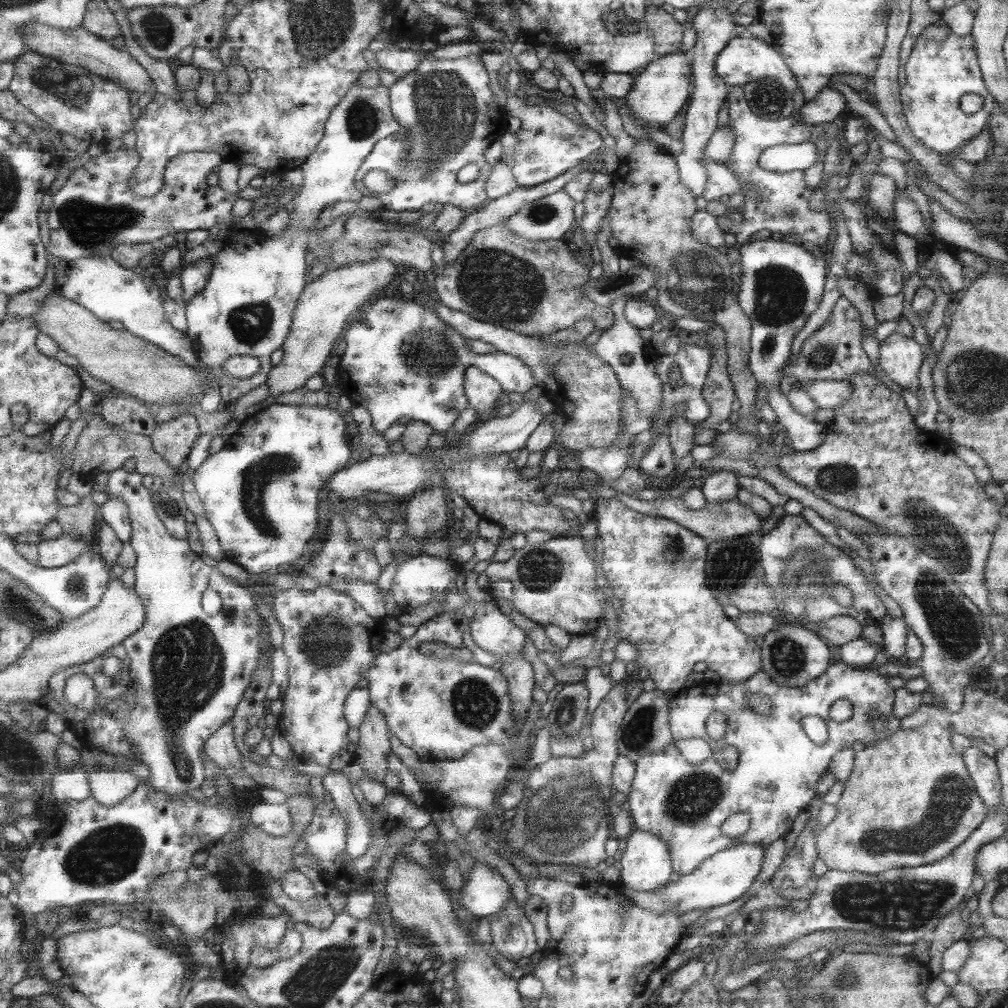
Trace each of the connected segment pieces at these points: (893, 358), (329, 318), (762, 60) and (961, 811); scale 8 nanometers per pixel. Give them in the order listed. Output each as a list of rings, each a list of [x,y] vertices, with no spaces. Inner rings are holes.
[[[900,331],[894,332],[880,342],[878,366],[890,380],[916,395],[916,390],[920,386],[918,374],[924,362],[923,353],[924,349],[920,344],[906,338]]]
[[[388,258],[375,259],[366,263],[355,263],[324,274],[318,281],[310,283],[300,297],[296,309],[295,324],[283,347],[285,352],[282,362],[272,370],[268,388],[270,395],[276,398],[286,392],[305,388],[312,376],[320,375],[330,358],[338,350],[340,336],[351,325],[354,317],[362,308],[372,304],[374,296],[382,288],[390,286],[396,278],[402,277],[402,268]]]
[[[747,34],[733,36],[730,39],[730,42],[716,57],[714,68],[716,68],[718,78],[724,80],[728,86],[743,86],[750,81],[770,79],[780,83],[787,91],[790,91],[790,94],[798,88],[798,82],[796,82],[792,70],[786,66],[782,55],[765,41]]]
[[[926,722],[919,728],[912,730],[901,729],[890,734],[888,738],[879,740],[871,746],[865,746],[864,750],[855,752],[855,760],[850,776],[843,782],[844,790],[840,800],[835,804],[838,813],[836,818],[827,826],[819,826],[817,822],[812,822],[814,837],[814,846],[816,847],[817,858],[820,858],[830,870],[842,870],[844,872],[862,872],[866,874],[878,874],[884,870],[906,867],[924,866],[928,863],[939,861],[941,858],[946,858],[952,850],[960,846],[972,832],[979,828],[987,818],[988,808],[978,796],[971,778],[966,769],[963,757],[960,752],[956,752],[952,746],[951,736],[953,733],[950,730],[945,730],[936,722]]]

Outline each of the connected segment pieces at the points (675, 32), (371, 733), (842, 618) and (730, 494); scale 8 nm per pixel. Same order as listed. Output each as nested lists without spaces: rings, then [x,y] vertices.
[[[648,6],[644,19],[634,24],[634,28],[648,28],[654,34],[654,46],[657,57],[674,54],[681,48],[684,26],[667,14],[662,7]]]
[[[372,706],[361,727],[357,762],[376,781],[384,782],[391,771],[389,763],[393,752],[393,738],[386,716],[376,706]]]
[[[846,615],[834,616],[812,627],[817,635],[827,644],[842,644],[862,637],[862,624],[855,618]]]
[[[716,471],[709,475],[702,484],[702,495],[707,504],[716,504],[735,500],[739,491],[739,474],[732,471]]]

